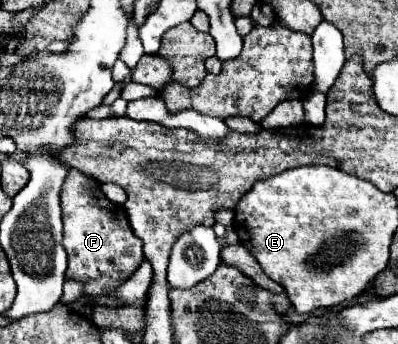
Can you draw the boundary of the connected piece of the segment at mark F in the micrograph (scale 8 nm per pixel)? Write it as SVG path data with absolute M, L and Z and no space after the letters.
M71 170L61 192L61 210L63 210L63 248L69 256L69 266L65 280L81 282L83 296L91 298L93 304L105 308L123 306L115 290L141 266L143 262L143 242L137 238L129 226L125 208L113 204L103 192L101 184L79 172Z

